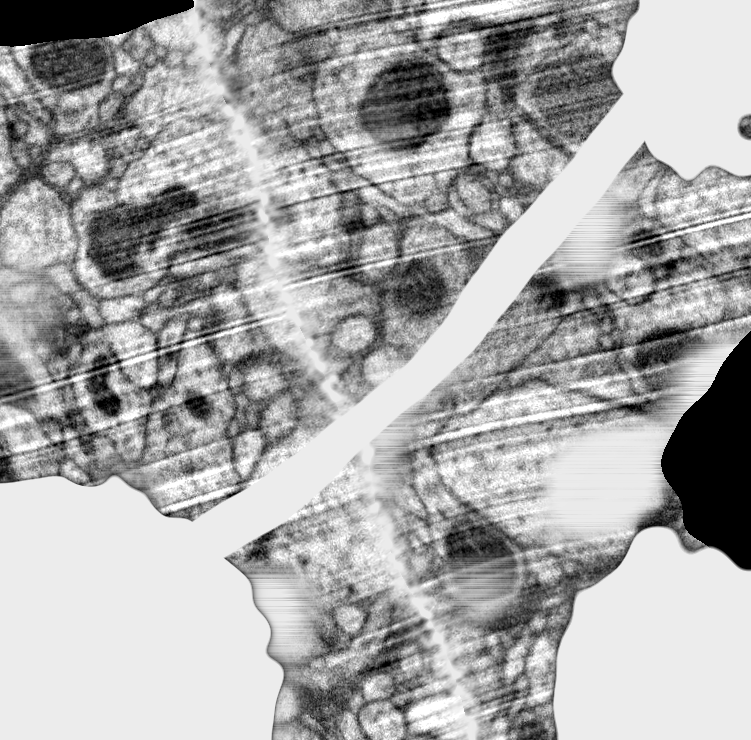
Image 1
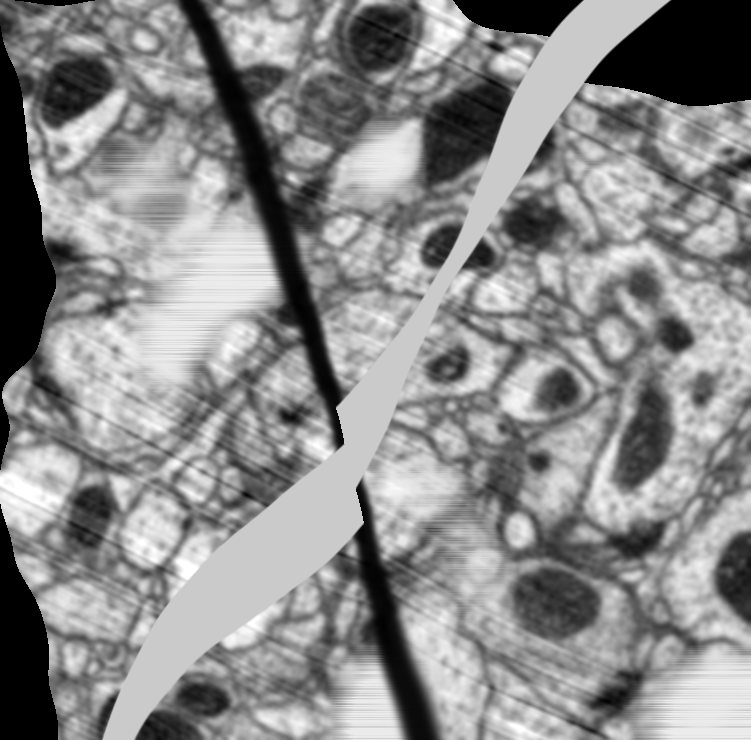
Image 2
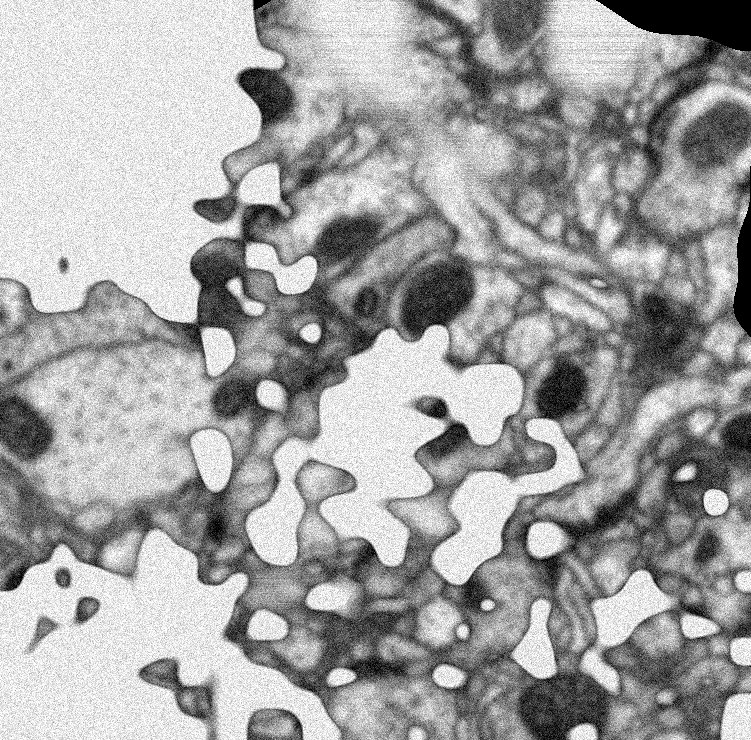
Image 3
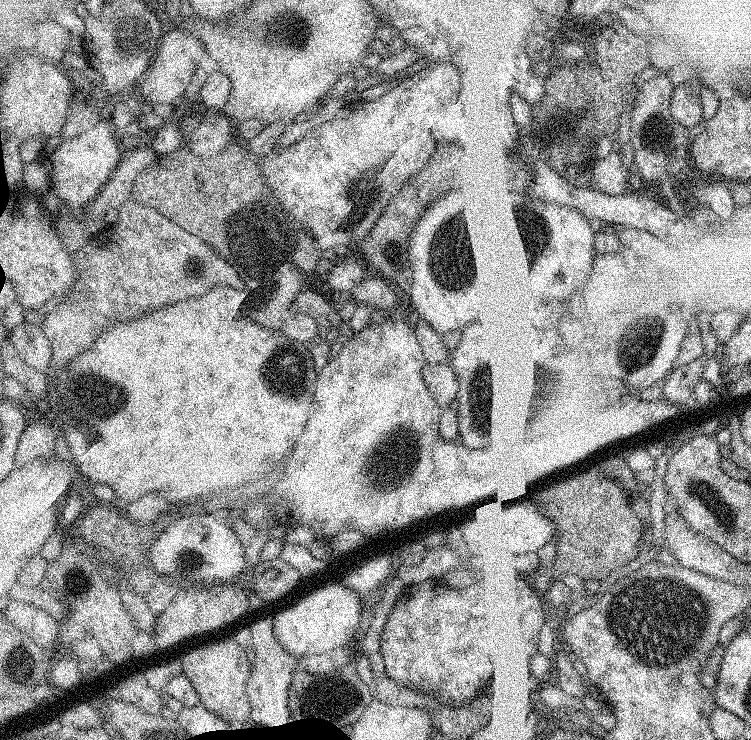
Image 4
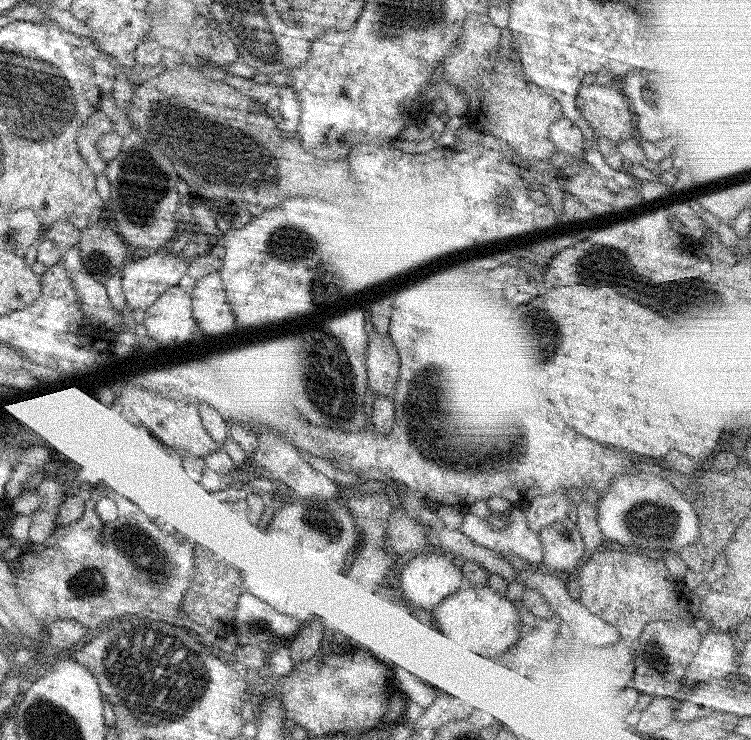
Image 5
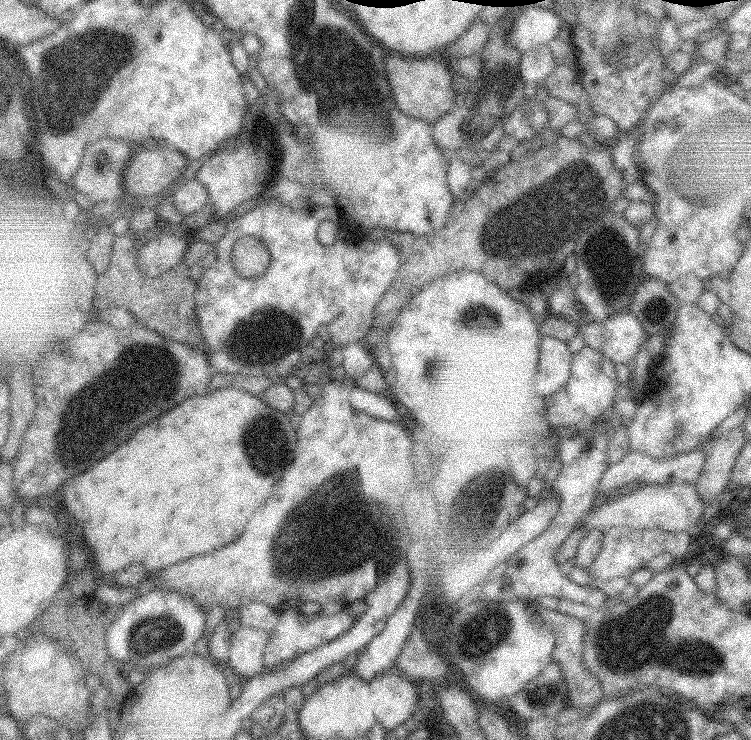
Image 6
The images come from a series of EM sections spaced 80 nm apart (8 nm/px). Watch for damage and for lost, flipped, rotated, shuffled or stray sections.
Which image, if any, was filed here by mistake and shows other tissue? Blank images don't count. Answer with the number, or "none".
none

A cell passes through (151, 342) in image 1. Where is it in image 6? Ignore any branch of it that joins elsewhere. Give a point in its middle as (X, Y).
(552, 372)

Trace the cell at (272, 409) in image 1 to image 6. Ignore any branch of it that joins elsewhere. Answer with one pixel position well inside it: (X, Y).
(421, 516)

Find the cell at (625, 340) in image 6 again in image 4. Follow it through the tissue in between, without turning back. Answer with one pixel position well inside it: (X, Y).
(648, 247)

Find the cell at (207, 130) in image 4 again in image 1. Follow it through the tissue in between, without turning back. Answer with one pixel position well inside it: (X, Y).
(477, 198)

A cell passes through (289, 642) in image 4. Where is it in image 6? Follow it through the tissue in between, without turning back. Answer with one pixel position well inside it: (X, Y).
(339, 712)

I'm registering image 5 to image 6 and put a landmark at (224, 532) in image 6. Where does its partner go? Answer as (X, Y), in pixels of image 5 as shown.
(582, 422)

